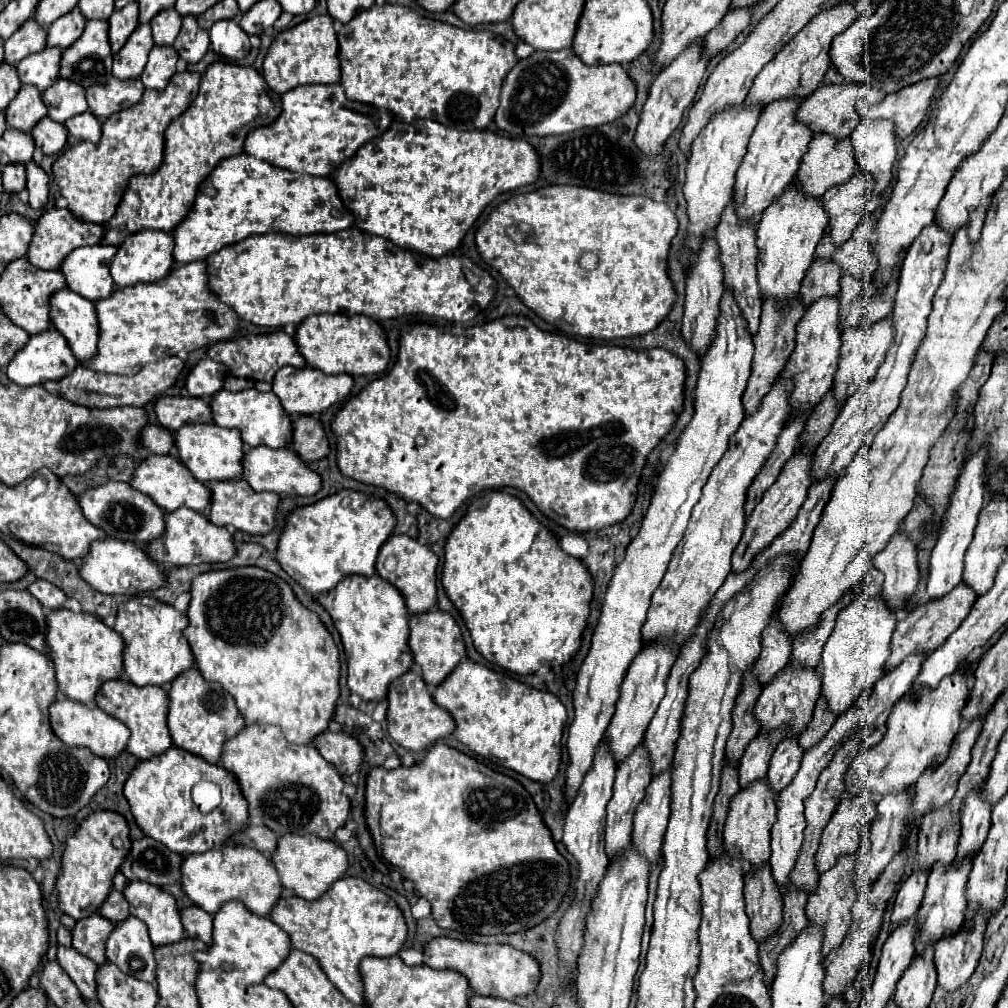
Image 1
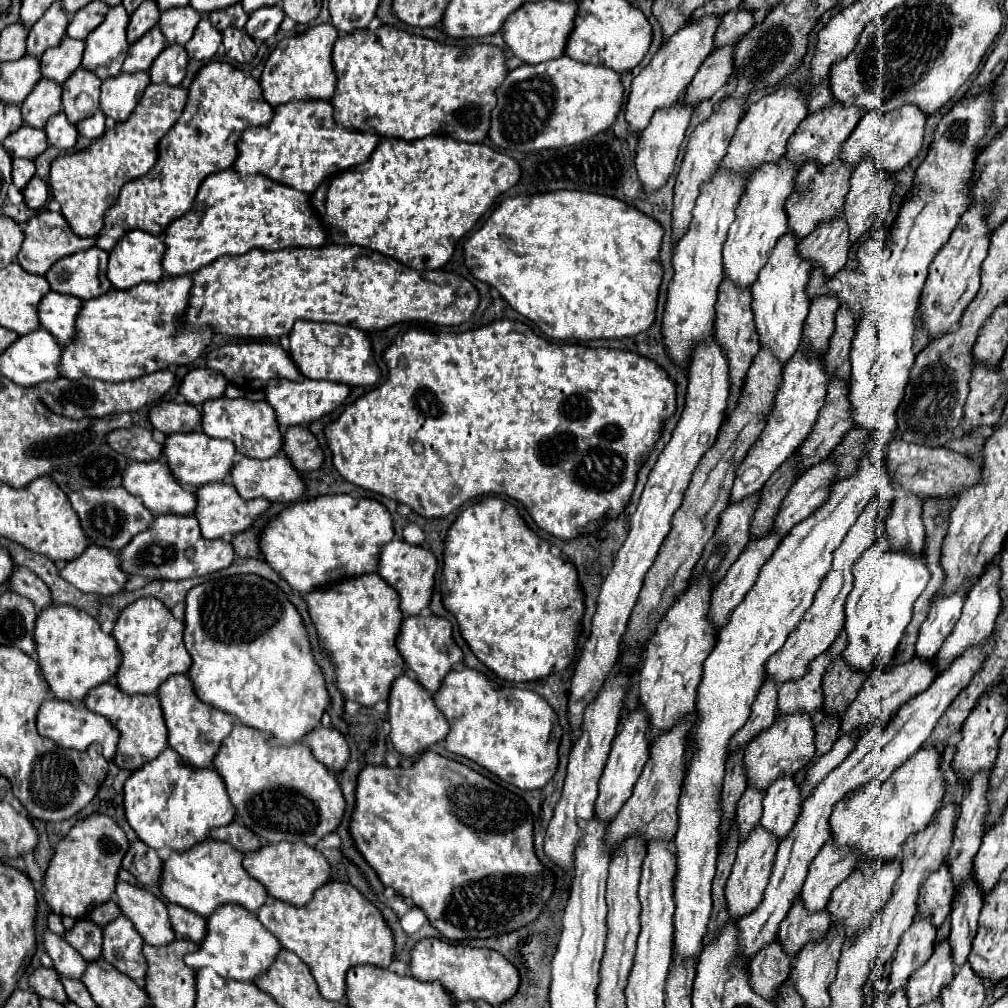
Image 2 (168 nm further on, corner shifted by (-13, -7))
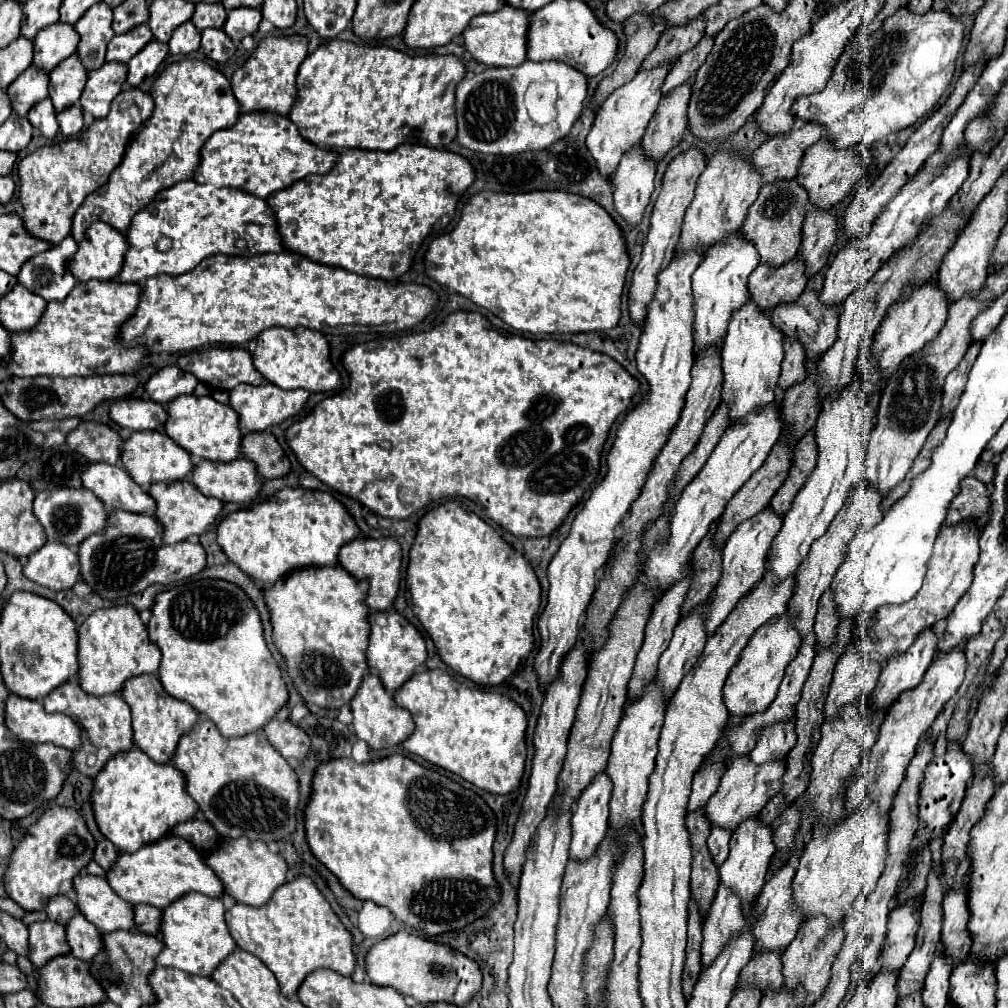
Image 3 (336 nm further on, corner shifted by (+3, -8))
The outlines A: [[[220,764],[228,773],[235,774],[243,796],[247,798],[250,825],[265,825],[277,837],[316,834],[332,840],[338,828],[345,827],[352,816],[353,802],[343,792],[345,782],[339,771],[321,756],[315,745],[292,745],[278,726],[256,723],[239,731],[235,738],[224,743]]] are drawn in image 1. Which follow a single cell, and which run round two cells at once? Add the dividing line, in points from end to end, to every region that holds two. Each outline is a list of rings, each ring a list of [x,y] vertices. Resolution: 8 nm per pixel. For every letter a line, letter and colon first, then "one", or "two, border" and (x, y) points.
A: one

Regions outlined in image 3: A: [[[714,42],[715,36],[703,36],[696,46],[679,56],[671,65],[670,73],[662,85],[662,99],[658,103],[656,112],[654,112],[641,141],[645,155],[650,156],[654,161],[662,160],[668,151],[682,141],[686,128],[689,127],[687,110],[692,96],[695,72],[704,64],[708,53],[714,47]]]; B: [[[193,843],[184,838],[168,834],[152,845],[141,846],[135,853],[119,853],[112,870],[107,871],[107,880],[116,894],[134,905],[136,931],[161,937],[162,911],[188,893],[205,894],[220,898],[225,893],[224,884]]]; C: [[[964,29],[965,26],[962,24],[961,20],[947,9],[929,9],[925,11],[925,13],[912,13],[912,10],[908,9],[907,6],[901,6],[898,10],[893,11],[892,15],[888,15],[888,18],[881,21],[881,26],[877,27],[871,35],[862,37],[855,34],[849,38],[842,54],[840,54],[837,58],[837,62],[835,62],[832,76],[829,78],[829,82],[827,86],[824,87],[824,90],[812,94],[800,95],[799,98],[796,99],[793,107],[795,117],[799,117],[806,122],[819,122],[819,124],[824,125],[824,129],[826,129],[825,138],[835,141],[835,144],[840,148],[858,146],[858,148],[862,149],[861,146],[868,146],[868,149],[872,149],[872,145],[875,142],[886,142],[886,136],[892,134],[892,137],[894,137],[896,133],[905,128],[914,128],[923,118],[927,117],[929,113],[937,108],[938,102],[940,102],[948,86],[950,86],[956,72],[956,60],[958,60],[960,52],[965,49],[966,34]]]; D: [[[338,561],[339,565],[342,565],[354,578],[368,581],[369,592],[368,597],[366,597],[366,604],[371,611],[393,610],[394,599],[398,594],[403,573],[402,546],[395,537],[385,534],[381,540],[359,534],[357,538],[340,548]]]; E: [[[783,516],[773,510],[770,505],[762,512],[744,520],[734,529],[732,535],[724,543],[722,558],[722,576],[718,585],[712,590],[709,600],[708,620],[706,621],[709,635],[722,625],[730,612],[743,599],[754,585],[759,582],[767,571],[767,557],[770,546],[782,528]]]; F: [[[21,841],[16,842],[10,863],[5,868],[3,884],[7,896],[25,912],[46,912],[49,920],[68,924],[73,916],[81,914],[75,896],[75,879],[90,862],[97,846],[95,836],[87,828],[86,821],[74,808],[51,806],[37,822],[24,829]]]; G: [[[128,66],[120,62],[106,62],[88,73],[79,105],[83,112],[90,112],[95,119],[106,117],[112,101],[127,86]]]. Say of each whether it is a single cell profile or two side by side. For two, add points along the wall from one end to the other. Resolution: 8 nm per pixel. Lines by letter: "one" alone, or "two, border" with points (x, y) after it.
A: two, border (694, 75), (670, 88), (663, 95)
B: two, border (134, 905), (155, 905), (163, 910)
C: one
D: one
E: one
F: two, border (73, 897), (67, 895), (54, 896), (45, 905), (45, 909)
G: one

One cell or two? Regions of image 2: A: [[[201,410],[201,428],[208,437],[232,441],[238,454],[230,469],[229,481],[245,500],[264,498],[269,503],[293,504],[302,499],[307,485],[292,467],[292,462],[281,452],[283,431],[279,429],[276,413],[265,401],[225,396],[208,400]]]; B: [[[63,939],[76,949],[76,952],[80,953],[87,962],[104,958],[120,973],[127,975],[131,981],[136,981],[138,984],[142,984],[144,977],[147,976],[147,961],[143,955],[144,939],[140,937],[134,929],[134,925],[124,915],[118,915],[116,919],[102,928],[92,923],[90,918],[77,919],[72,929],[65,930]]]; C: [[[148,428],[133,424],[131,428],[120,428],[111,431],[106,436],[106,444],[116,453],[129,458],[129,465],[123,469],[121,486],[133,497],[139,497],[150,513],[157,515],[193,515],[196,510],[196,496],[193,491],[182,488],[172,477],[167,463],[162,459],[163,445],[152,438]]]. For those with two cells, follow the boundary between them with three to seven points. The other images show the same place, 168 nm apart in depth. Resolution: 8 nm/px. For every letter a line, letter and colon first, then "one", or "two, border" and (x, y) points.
A: two, border (281, 452), (261, 459), (238, 455)
B: two, border (102, 928), (101, 943), (101, 957)
C: two, border (161, 459), (149, 461), (129, 460)

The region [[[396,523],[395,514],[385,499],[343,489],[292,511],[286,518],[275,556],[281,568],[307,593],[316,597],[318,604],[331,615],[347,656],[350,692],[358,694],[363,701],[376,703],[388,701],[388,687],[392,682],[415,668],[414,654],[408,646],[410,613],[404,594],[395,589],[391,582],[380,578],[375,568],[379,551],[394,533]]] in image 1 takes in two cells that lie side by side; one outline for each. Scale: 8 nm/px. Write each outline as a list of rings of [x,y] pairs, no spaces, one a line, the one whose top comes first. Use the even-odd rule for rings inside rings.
[[[343,489],[292,511],[286,518],[275,557],[293,580],[318,598],[335,589],[347,576],[374,576],[376,558],[383,543],[394,533],[396,523],[385,499]]]
[[[378,573],[371,577],[351,575],[335,589],[318,596],[318,604],[331,615],[347,656],[347,684],[363,701],[388,701],[388,687],[396,678],[415,668],[408,646],[410,613],[404,594]]]

